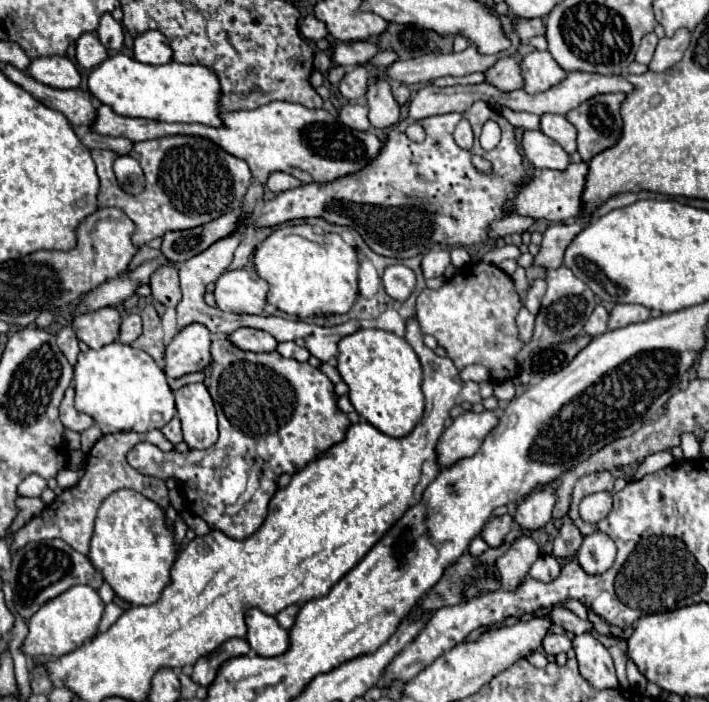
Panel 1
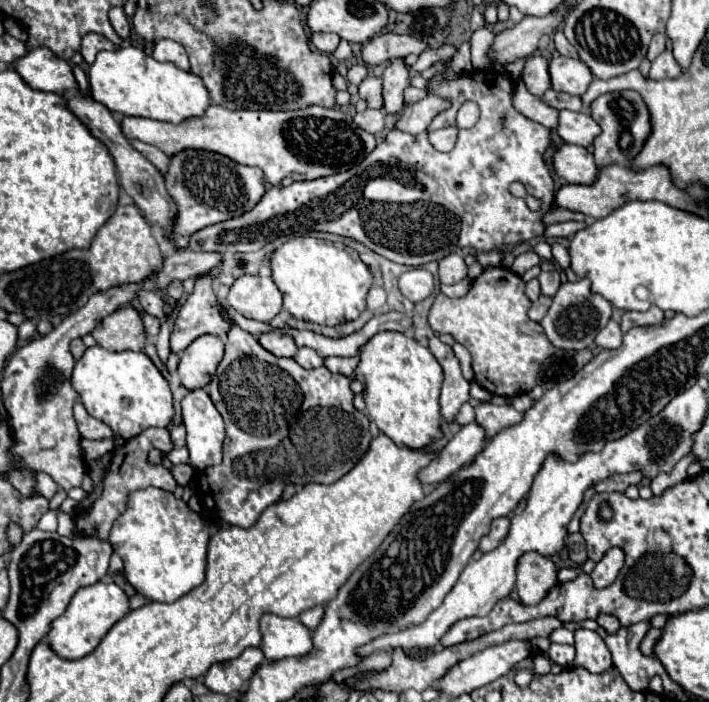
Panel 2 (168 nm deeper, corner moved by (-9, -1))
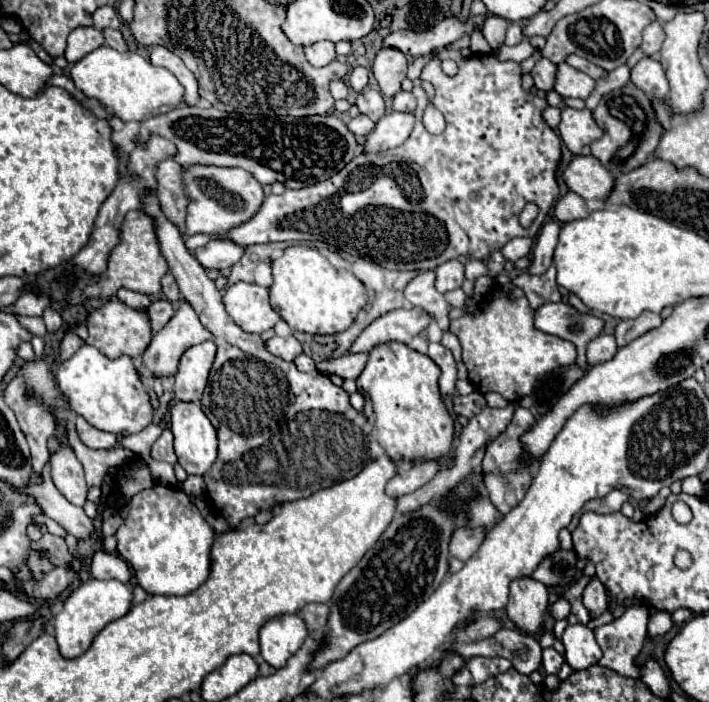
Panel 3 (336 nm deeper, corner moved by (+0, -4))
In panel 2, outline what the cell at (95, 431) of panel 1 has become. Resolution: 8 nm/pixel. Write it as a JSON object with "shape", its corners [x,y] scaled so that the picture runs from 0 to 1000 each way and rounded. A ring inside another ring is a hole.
{"shape":[[[154,623],[154,625],[140,625],[140,628],[126,628],[126,625],[117,625],[117,628],[114,628],[117,651],[120,651],[123,657],[145,651],[145,648],[154,645],[159,637],[162,637],[162,634],[159,634],[159,623]]]}

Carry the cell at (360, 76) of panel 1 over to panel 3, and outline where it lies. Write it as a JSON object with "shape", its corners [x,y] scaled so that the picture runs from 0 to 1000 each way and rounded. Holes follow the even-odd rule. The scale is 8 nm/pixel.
{"shape":[[[516,125],[511,134],[505,134],[502,151],[508,154],[511,162],[525,168],[528,174],[533,174],[544,160],[542,157],[542,140],[539,140],[536,128],[528,128],[528,125]]]}

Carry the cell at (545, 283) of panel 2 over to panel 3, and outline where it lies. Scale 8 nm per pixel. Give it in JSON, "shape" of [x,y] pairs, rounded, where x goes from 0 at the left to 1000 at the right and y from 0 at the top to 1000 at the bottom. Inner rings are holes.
{"shape":[[[776,313],[764,322],[764,328],[756,339],[753,356],[750,356],[750,376],[748,376],[745,387],[762,390],[762,387],[770,387],[770,382],[779,376],[779,362],[781,362],[781,353],[784,353],[787,328],[790,328],[790,319],[781,316],[781,313]]]}

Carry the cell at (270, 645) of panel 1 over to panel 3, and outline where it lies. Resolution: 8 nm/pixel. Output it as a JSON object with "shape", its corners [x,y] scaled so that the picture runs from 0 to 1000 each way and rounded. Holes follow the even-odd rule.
{"shape":[[[398,875],[378,883],[367,897],[367,932],[381,949],[401,952],[406,937],[423,926],[432,906],[432,889],[420,875]]]}

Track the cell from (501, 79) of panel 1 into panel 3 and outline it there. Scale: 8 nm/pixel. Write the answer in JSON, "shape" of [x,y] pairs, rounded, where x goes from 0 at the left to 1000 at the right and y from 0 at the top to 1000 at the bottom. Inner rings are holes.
{"shape":[[[764,83],[753,100],[750,100],[750,108],[753,108],[753,120],[759,128],[764,131],[776,131],[781,128],[781,120],[784,120],[784,91],[779,91],[776,85]]]}

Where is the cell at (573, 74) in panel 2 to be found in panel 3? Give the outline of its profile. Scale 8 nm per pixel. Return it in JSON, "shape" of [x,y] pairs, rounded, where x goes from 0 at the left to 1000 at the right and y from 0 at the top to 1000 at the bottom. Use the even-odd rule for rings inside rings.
{"shape":[[[787,91],[787,108],[784,108],[784,131],[798,140],[829,140],[841,123],[841,114],[835,114],[829,105],[807,97],[804,91]]]}

